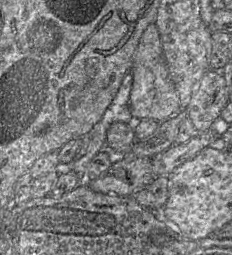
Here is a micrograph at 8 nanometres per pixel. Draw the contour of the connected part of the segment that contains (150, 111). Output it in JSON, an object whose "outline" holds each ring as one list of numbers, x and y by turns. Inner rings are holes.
{"outline":[[155,24,149,25,144,31,130,71,133,77,129,97,129,109,134,119,152,119,158,124,175,116,181,109,179,96,170,79,163,57,159,32]]}

